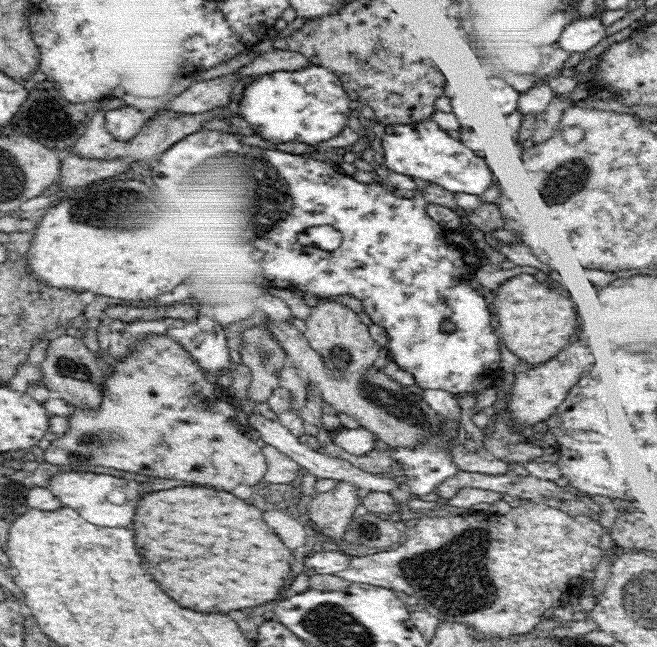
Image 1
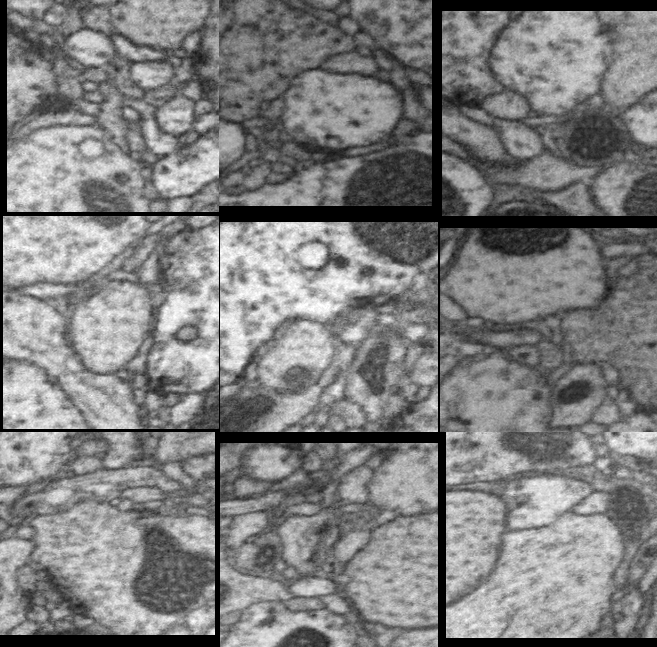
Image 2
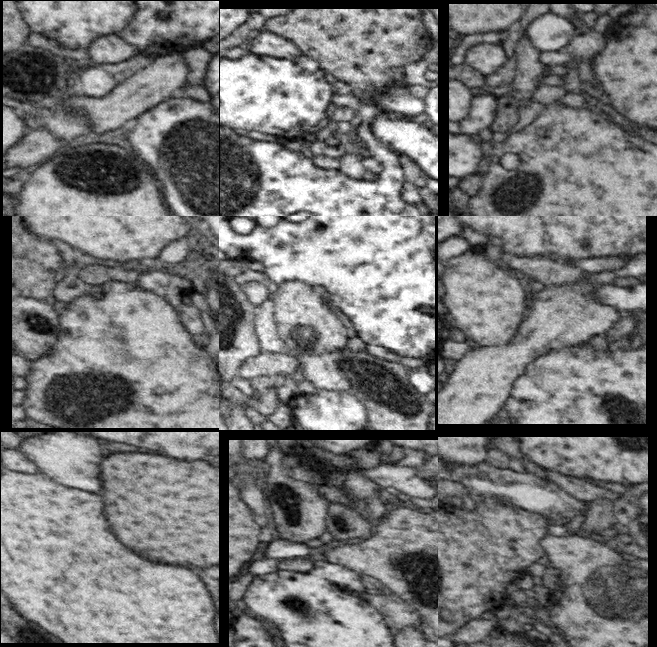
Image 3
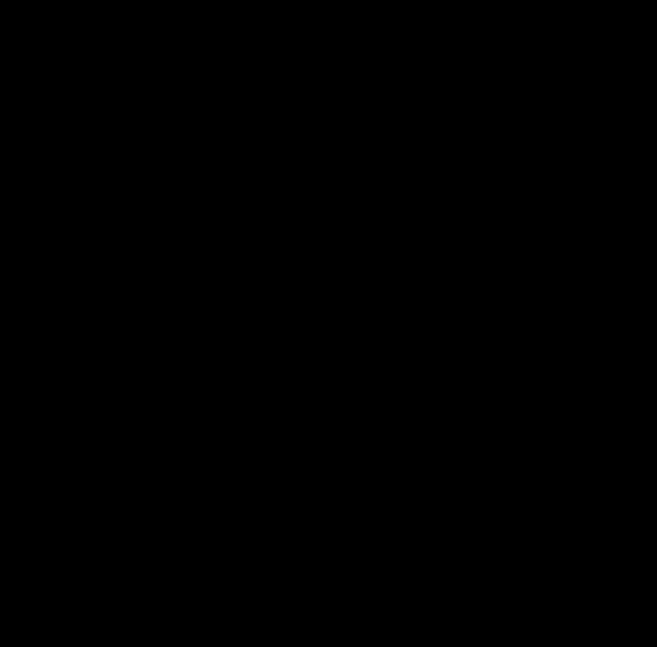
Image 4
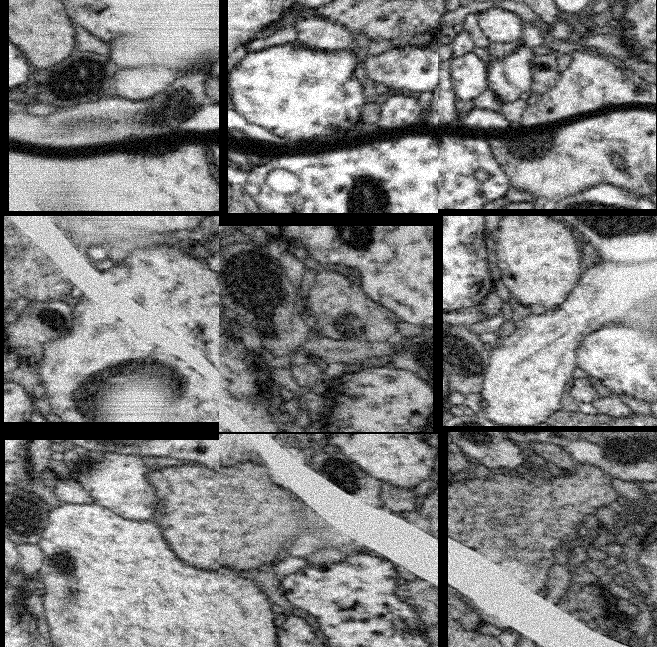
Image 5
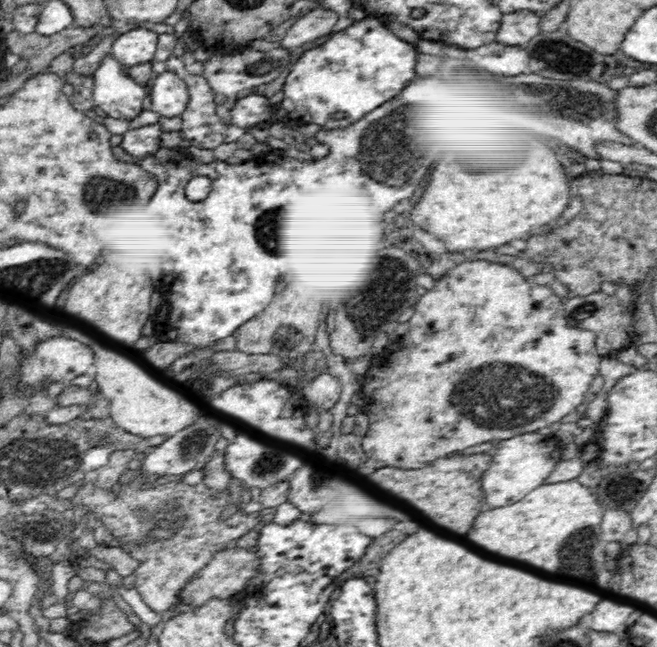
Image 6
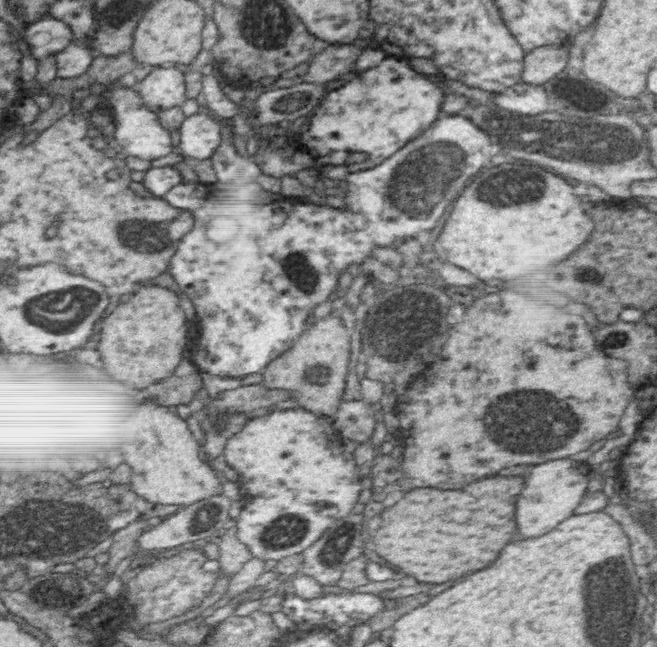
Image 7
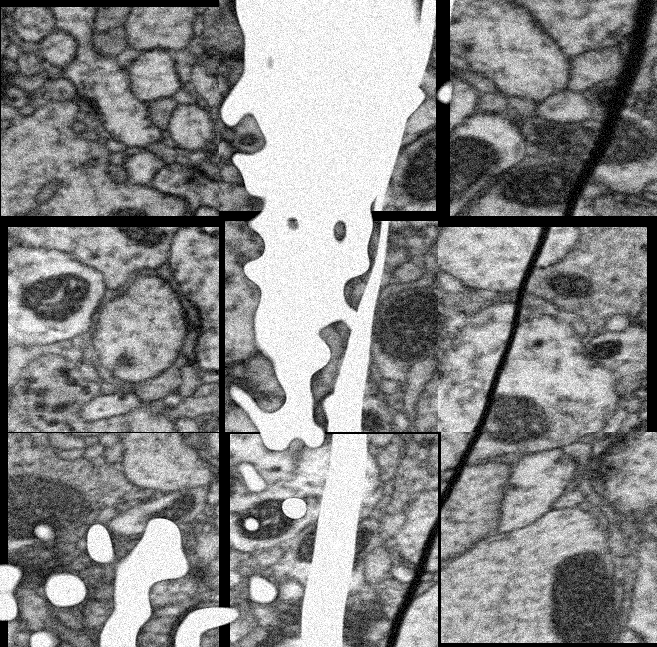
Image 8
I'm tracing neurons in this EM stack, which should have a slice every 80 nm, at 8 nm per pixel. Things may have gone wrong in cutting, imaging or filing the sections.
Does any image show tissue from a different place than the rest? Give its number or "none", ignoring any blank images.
none

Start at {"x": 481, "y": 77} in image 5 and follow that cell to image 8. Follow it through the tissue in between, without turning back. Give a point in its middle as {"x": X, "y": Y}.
{"x": 190, "y": 128}

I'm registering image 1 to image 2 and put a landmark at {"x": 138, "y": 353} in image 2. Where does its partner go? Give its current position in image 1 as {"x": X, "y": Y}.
{"x": 501, "y": 347}

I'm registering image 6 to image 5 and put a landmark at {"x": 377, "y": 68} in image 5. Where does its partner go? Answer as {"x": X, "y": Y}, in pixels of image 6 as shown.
{"x": 267, "y": 69}

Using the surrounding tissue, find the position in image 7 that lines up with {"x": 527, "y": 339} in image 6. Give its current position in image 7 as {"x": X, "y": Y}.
{"x": 557, "y": 370}

